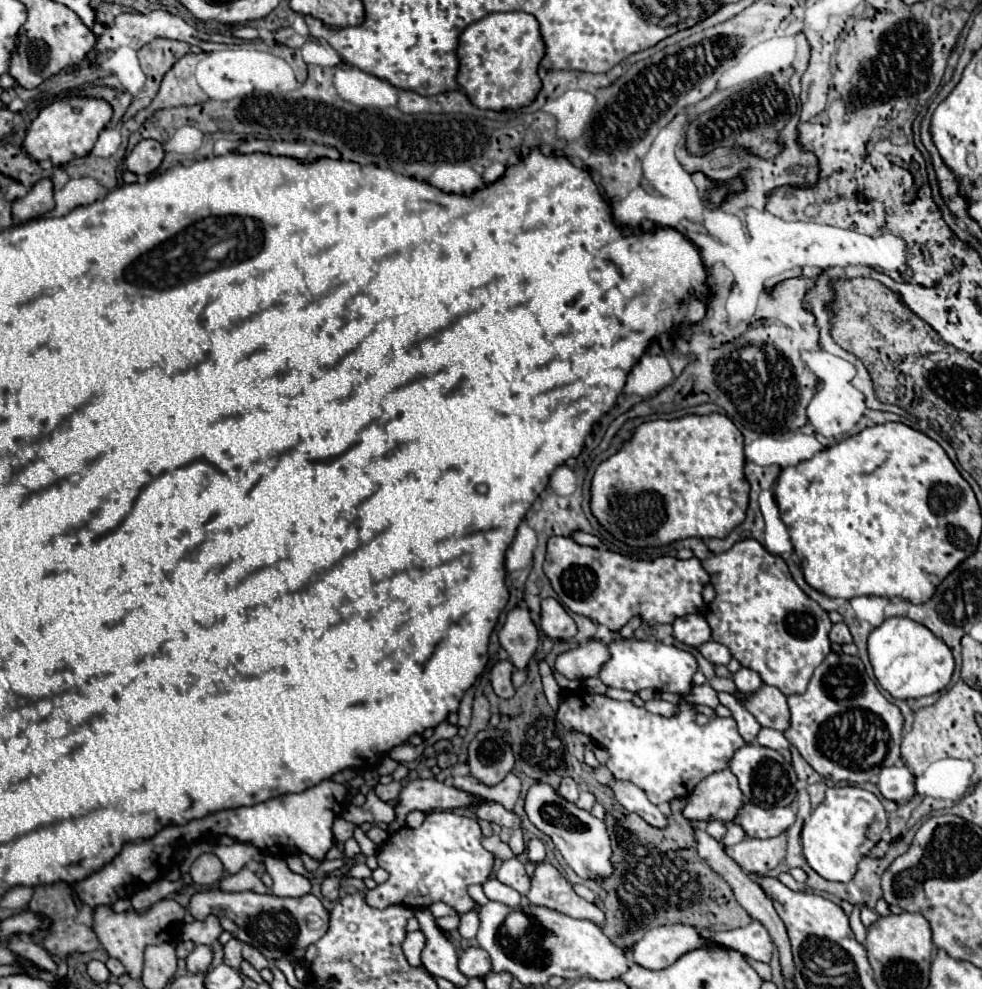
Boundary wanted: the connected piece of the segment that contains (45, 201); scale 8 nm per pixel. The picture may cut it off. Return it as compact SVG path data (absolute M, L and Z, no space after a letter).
M43 179L35 183L33 189L23 199L15 201L13 217L21 221L29 221L45 215L51 209L53 209L53 183L49 179Z

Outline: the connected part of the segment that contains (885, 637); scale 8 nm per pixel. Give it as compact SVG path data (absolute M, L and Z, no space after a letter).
M891 617L875 627L867 639L867 653L877 683L895 699L919 699L945 689L955 667L947 645L927 627L907 617Z

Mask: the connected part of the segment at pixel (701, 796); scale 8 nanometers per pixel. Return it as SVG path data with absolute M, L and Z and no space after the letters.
M725 769L705 777L693 793L687 797L683 815L693 821L725 821L731 823L743 805L743 793L737 785L737 777Z

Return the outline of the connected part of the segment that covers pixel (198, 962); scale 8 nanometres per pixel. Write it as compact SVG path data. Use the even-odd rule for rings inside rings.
M197 945L197 947L187 955L185 961L187 961L189 973L203 973L203 971L209 969L211 959L213 959L211 947L207 947L207 945Z

